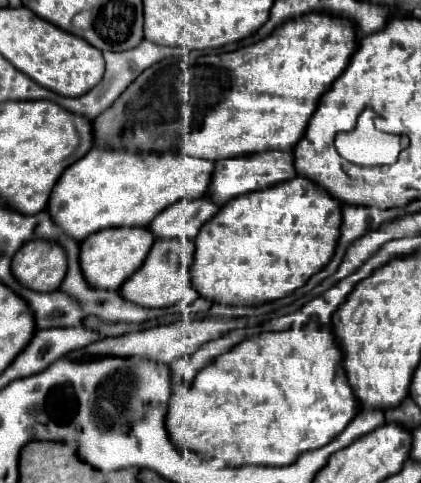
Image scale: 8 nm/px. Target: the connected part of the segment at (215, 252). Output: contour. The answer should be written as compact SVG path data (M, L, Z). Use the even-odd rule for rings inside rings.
M293 177L275 187L239 195L223 205L195 239L197 249L191 263L195 289L201 297L223 305L261 305L281 299L303 287L311 275L331 261L341 235L341 223L341 201L305 177Z

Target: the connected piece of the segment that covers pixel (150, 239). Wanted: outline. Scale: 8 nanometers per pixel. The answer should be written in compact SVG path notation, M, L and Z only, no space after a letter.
M139 227L139 229L103 229L99 233L93 233L91 237L87 237L87 241L81 243L81 269L83 275L87 277L87 281L91 281L91 285L99 285L99 289L119 289L145 261L151 245L155 243L155 235L147 229L147 227Z

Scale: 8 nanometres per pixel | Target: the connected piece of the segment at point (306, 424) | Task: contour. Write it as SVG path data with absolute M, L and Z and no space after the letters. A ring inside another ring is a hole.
M331 325L321 327L321 329L287 329L287 331L265 331L265 333L253 335L249 339L237 343L231 351L219 355L205 369L201 369L193 383L175 387L175 393L169 401L167 431L169 431L171 439L175 441L175 445L181 451L203 453L203 455L219 459L219 461L223 461L225 465L231 465L231 467L241 467L241 465L291 465L293 461L297 461L297 457L303 451L313 451L313 449L319 449L319 447L327 445L333 437L337 437L349 425L349 421L355 415L359 415L359 409L361 409L359 407L359 397L357 397L355 387L347 381L347 373L341 365L341 359L343 359L343 351L339 351L339 345L337 345L337 339L333 335Z

